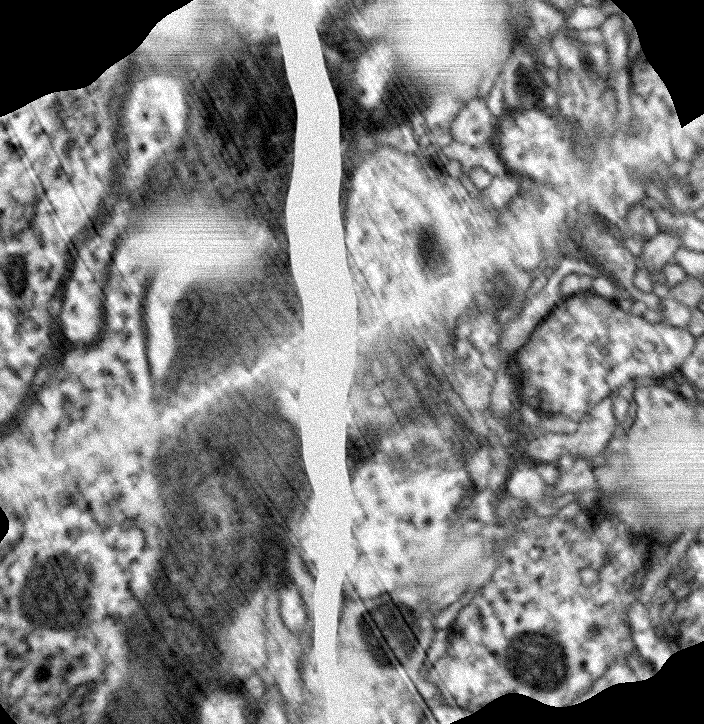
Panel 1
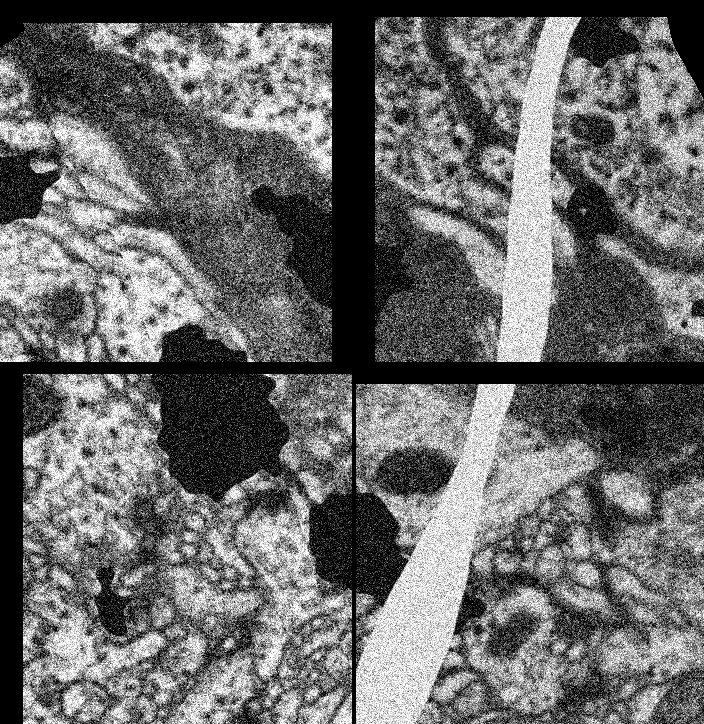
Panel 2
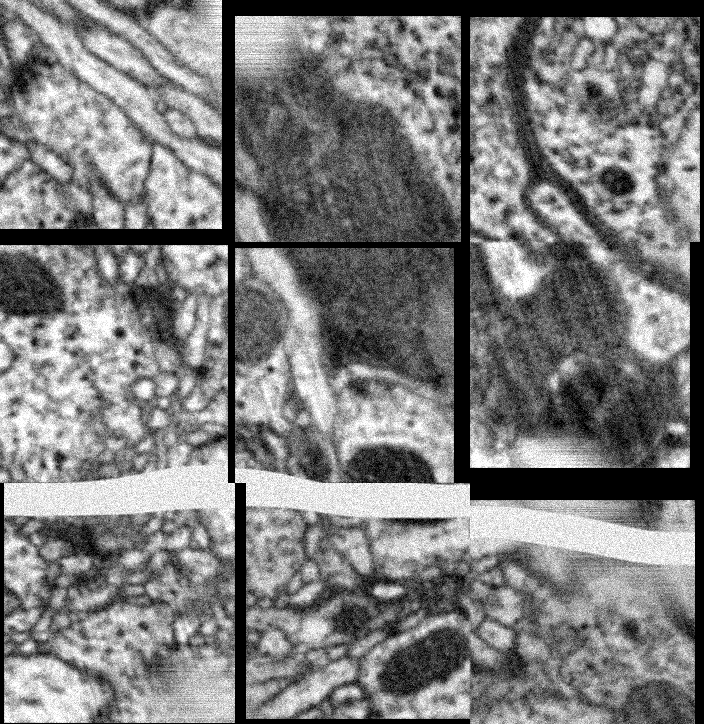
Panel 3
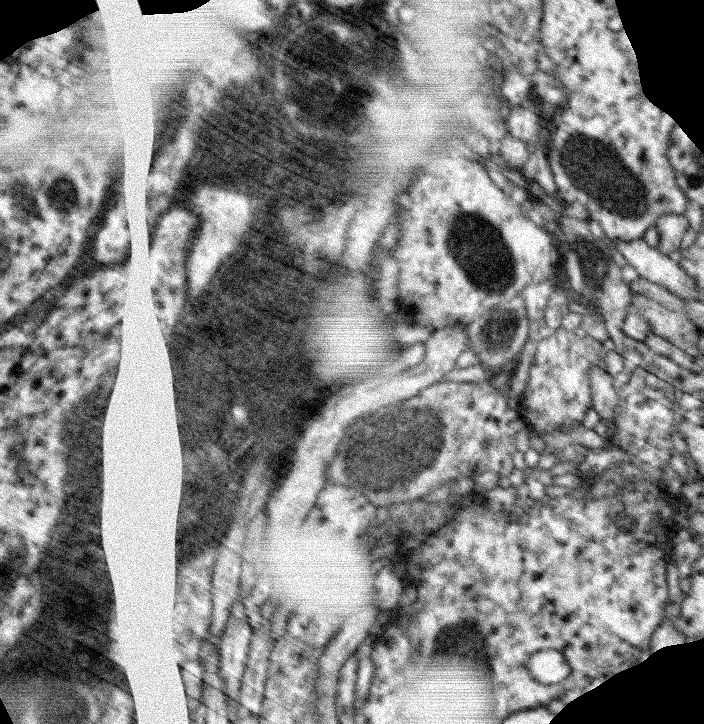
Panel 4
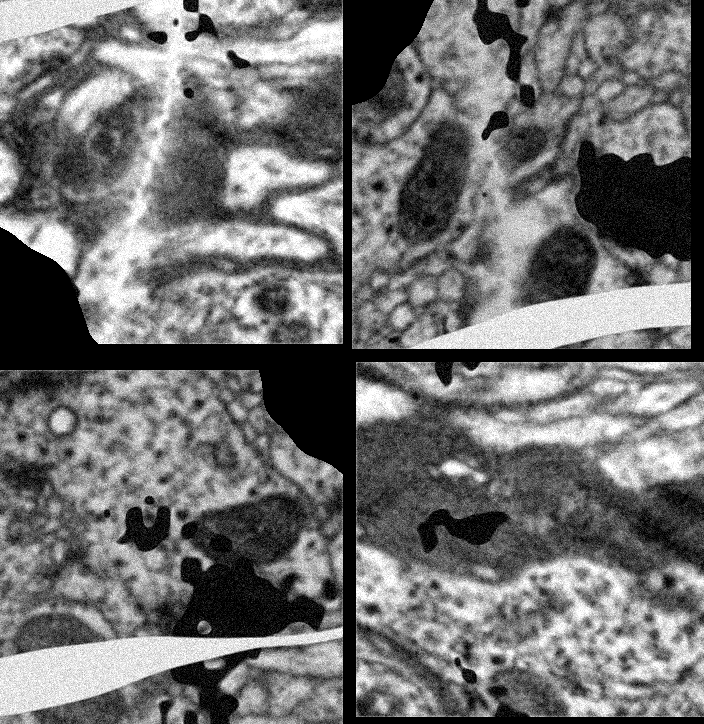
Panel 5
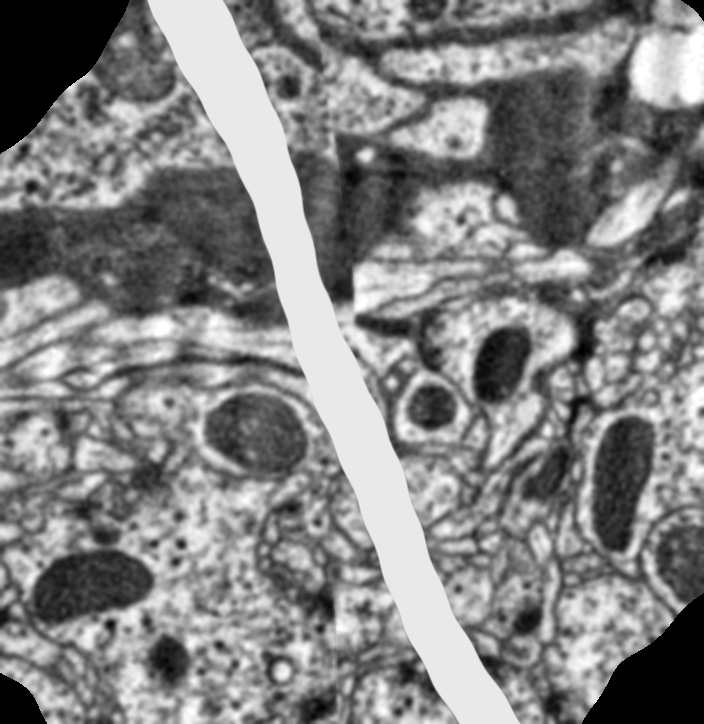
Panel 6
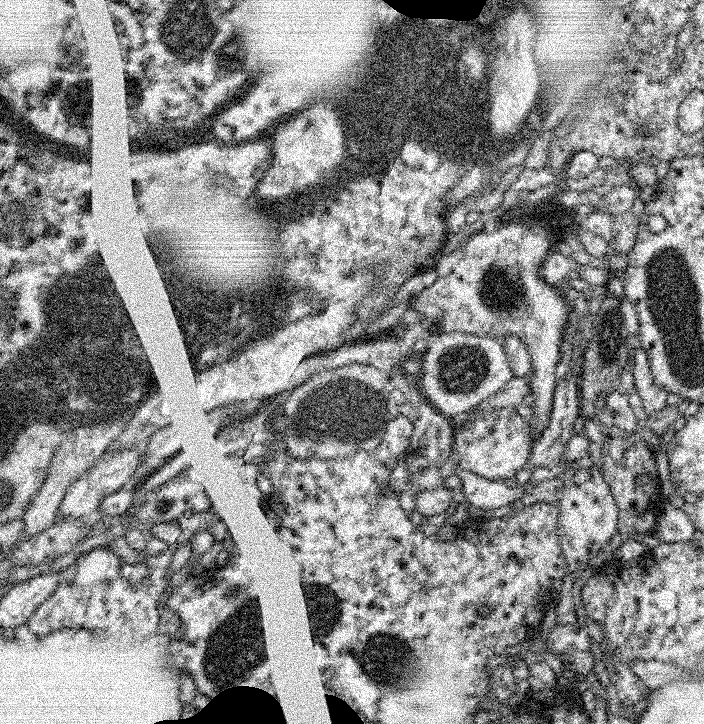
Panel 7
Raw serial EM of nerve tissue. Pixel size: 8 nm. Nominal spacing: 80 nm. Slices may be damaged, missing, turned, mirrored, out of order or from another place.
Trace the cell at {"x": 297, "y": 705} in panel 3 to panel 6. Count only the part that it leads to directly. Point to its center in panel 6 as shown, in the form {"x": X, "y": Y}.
{"x": 567, "y": 540}

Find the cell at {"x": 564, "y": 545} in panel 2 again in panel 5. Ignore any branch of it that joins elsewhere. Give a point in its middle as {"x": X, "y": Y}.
{"x": 419, "y": 336}

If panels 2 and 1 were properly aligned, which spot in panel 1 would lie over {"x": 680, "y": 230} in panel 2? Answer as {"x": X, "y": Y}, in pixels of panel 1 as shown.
{"x": 79, "y": 148}

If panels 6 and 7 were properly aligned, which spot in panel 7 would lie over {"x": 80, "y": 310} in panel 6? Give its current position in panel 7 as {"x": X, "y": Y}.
{"x": 72, "y": 453}

